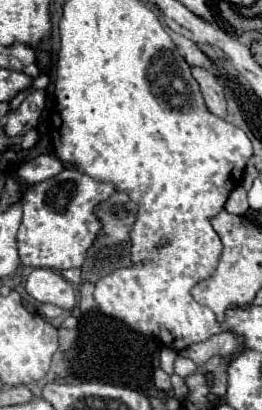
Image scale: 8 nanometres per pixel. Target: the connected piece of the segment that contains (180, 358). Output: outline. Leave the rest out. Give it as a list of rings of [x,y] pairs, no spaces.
[[[176,353],[174,367],[176,367],[176,373],[178,373],[180,377],[186,377],[186,375],[190,375],[190,373],[194,373],[194,371],[196,371],[196,363],[194,363],[192,359],[188,359],[188,357],[184,357],[184,355],[180,355],[180,353]]]

